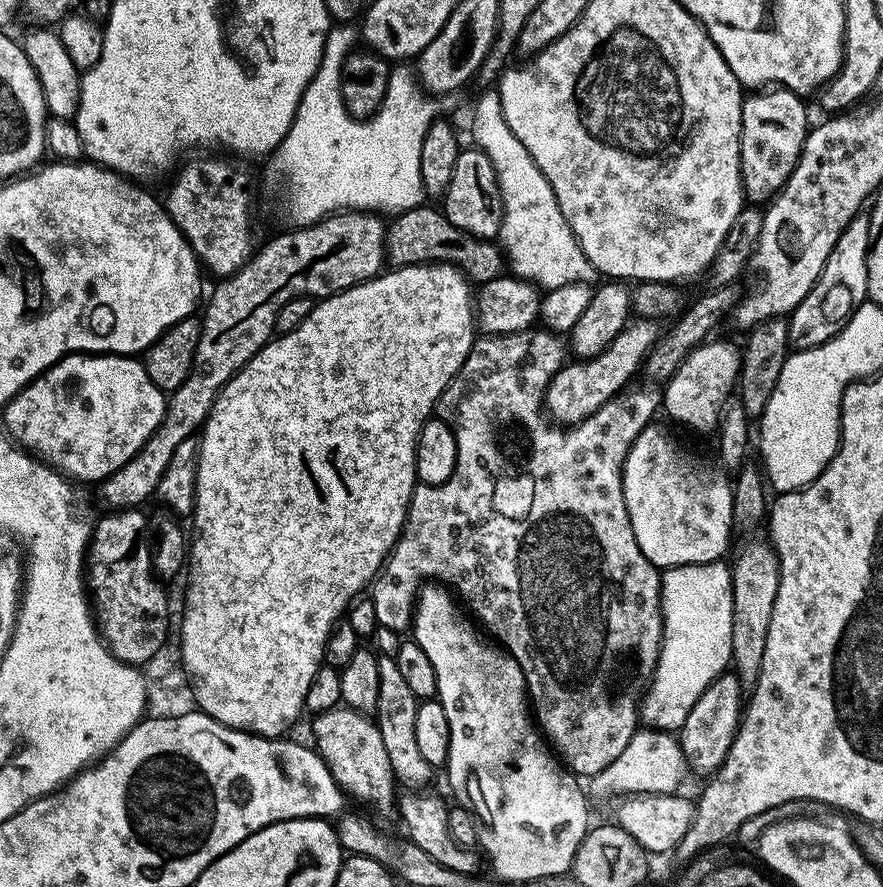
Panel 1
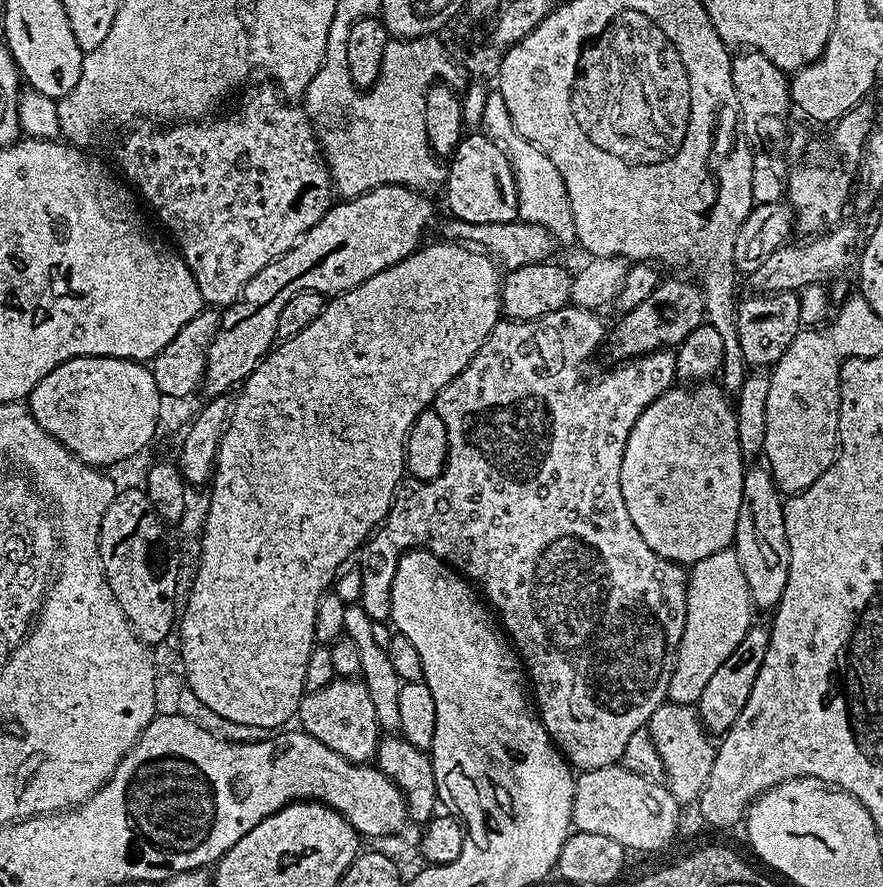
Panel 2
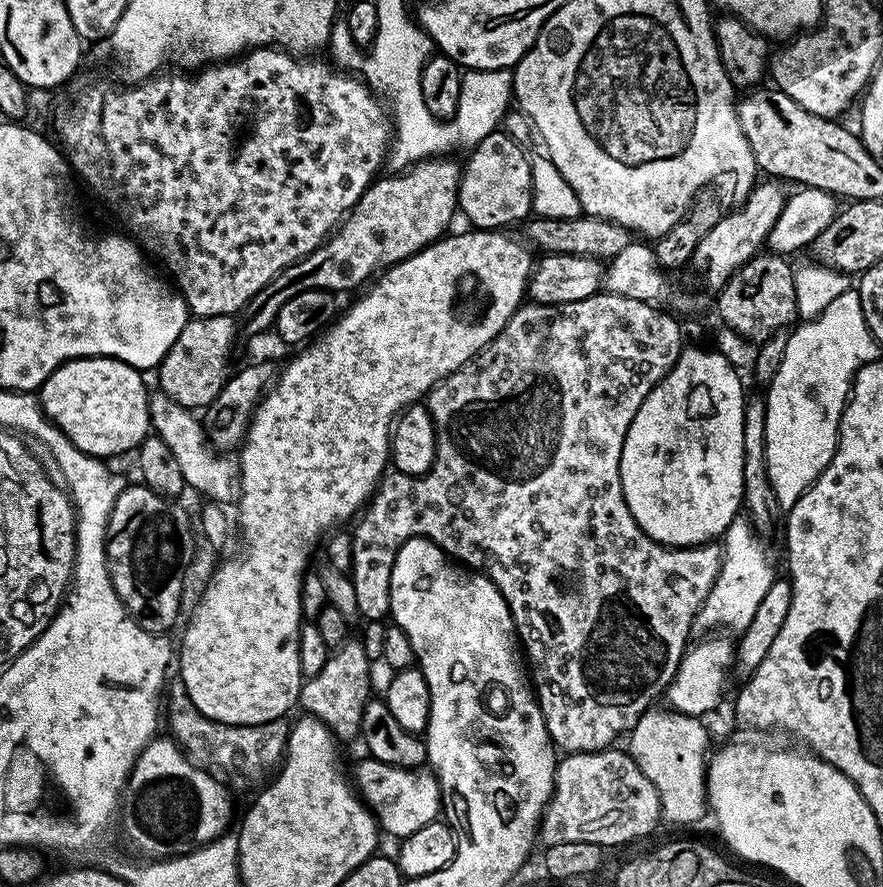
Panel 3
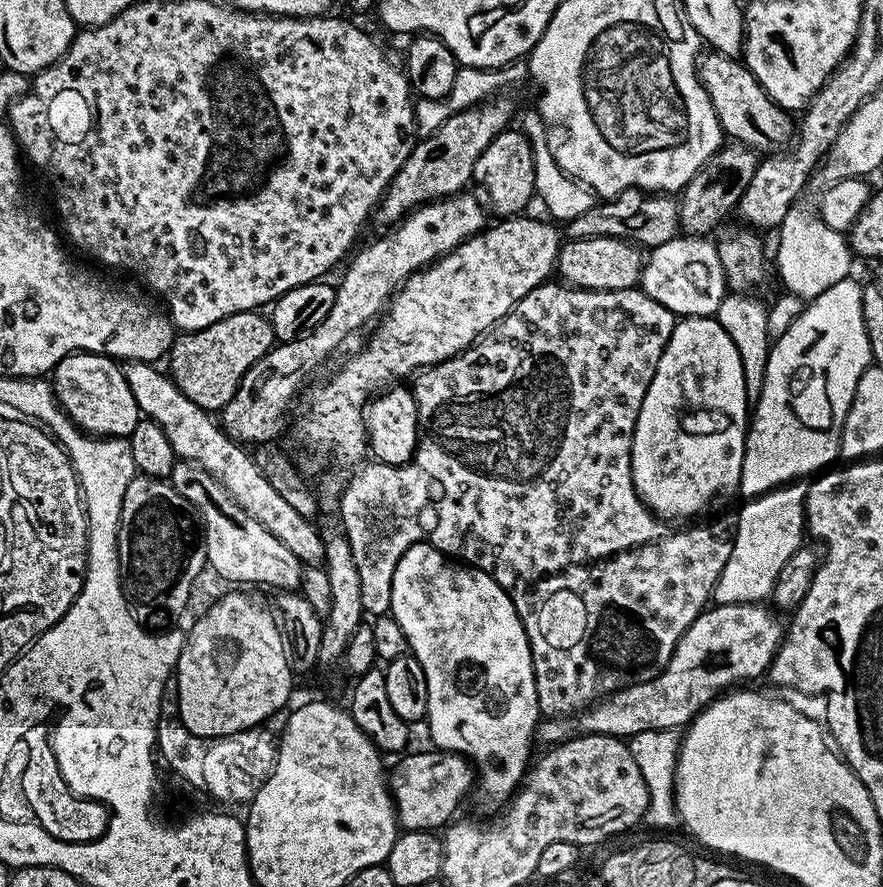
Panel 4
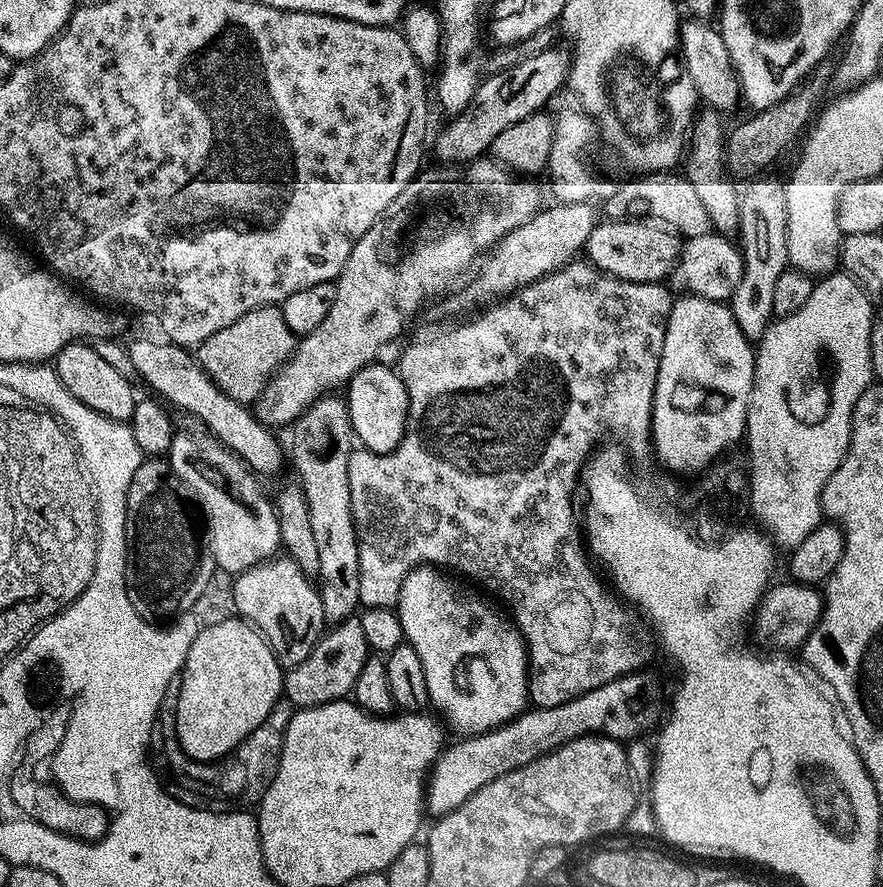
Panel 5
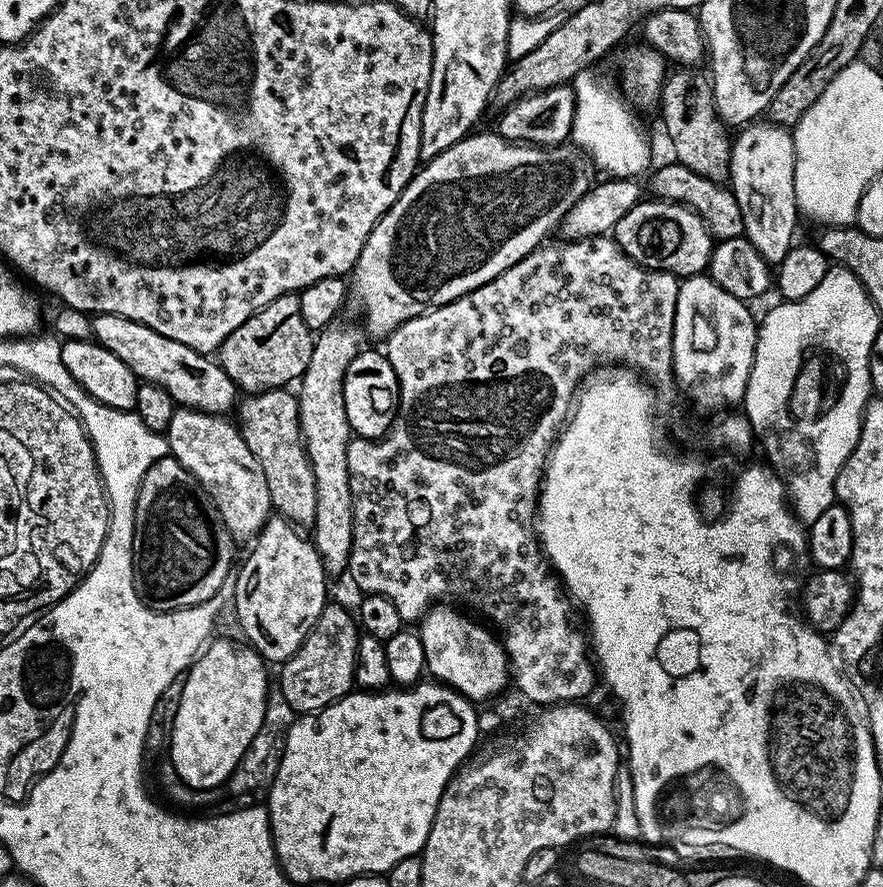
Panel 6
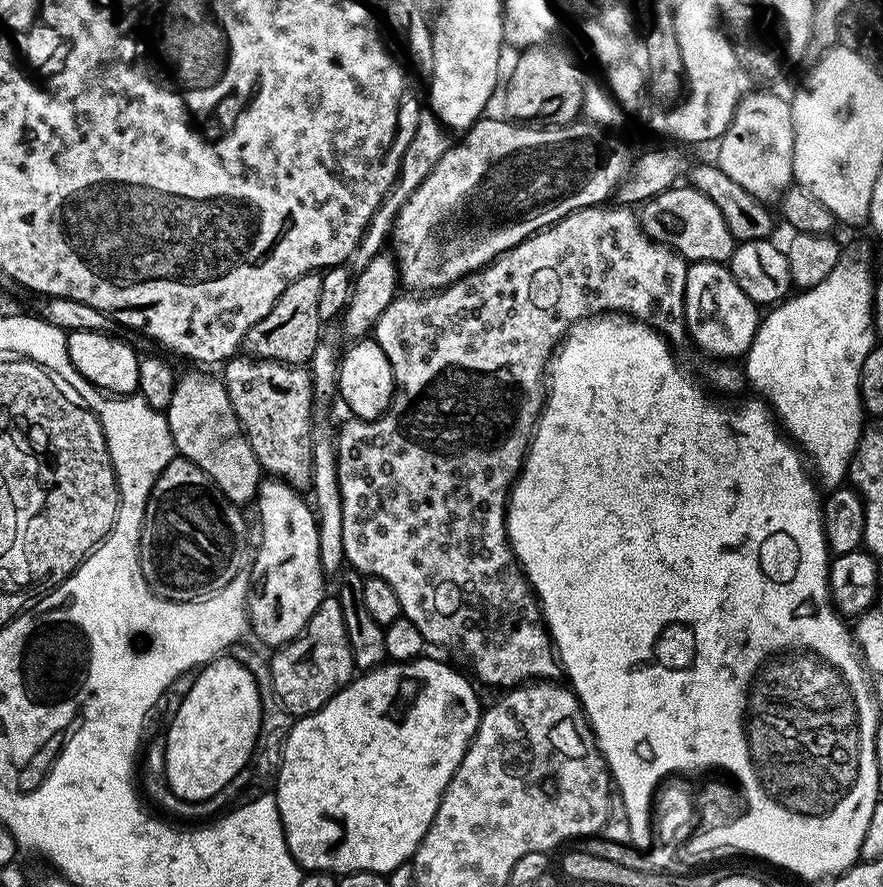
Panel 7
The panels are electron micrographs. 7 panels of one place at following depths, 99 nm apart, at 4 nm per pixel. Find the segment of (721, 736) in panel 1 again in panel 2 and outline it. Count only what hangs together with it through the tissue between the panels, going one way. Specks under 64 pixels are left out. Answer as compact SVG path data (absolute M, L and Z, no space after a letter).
M753 623L742 638L742 642L738 642L738 646L734 646L730 658L726 658L726 662L722 662L722 666L718 666L718 670L714 670L714 674L710 674L710 682L706 682L698 701L700 722L709 733L729 732L734 726L742 706L746 706L746 698L750 698L750 690L754 690L758 670L762 670L762 662L766 658L769 631L767 623Z

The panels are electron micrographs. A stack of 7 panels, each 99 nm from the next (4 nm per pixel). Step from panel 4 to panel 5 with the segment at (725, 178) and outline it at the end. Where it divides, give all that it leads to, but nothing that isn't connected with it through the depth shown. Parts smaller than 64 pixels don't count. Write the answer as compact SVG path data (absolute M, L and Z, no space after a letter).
M825 62L814 69L798 87L786 98L782 98L774 106L761 108L751 113L749 120L744 120L736 129L729 131L726 136L726 151L724 163L727 164L729 173L733 177L748 176L757 177L763 168L774 163L799 136L803 130L813 121L817 113L816 102L824 92L824 87L829 87L832 78L833 65Z

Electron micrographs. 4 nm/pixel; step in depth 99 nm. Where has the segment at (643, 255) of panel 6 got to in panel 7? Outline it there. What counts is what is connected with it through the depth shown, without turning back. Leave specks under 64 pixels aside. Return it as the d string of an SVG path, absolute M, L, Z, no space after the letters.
M691 186L668 188L653 200L648 200L638 212L640 229L656 244L679 254L685 262L709 260L715 264L731 261L737 241L732 239L722 212L710 198Z

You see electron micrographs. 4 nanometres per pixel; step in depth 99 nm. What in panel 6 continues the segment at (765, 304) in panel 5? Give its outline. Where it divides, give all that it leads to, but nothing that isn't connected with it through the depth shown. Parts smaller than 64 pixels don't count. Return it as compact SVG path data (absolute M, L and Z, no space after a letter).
M753 122L735 133L728 167L728 180L734 198L738 202L738 210L742 210L744 223L744 239L750 241L757 254L770 266L778 266L782 258L794 247L792 235L796 232L796 195L794 194L794 166L796 151L792 141L792 132L787 127L771 122Z

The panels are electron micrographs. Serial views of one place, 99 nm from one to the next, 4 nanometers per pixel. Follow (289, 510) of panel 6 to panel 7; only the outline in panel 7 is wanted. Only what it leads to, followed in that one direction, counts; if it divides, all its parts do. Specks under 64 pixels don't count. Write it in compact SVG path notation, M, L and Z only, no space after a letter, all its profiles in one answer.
M237 354L222 368L224 389L230 394L234 414L244 427L244 437L254 450L261 469L269 477L285 480L297 490L308 490L312 486L312 377L303 367L294 364L282 364L279 360L262 360L247 354Z

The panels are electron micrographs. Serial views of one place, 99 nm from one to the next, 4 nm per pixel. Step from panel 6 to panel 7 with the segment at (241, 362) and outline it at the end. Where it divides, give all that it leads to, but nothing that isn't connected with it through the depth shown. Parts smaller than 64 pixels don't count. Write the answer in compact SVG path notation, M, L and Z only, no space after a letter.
M309 274L299 276L278 298L278 302L244 335L243 351L253 358L279 360L282 364L304 366L311 361L316 345L321 343L320 327L322 321L318 314L318 294L320 276Z

